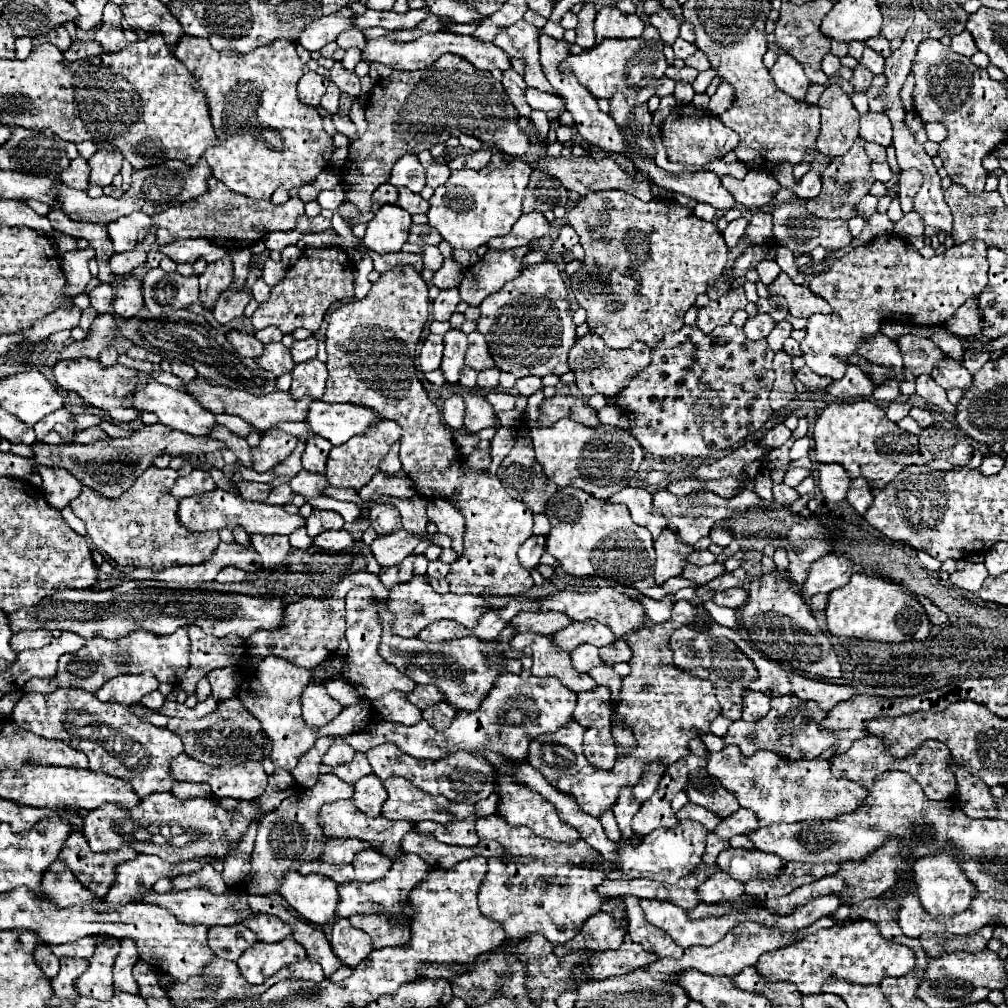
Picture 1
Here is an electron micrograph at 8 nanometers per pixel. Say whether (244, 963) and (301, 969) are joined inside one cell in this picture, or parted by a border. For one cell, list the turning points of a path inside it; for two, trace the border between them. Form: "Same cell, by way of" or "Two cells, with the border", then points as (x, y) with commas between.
Two cells, with the border (252, 987), (263, 985), (268, 978), (273, 977), (280, 969), (307, 958)

